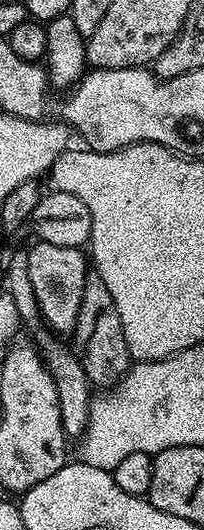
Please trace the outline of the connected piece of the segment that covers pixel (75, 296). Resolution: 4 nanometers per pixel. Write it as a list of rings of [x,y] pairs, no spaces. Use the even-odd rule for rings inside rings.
[[[38,241],[28,249],[28,272],[42,320],[55,334],[73,334],[78,325],[80,299],[84,299],[84,283],[88,272],[87,254],[76,247],[56,247],[56,243]]]

